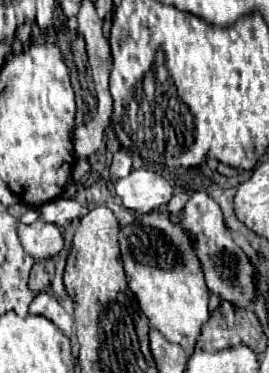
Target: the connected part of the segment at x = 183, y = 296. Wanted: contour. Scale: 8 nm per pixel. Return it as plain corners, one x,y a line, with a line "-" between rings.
155,211
155,213
145,213
137,217
131,225
123,227
119,235
119,243
121,243
121,259
123,259
129,289
137,297
141,311
149,319
149,325
161,331
167,341
179,343
185,349
193,349
203,323
207,323
209,319
209,309
207,309
209,289
205,285
201,265
195,257
191,237
187,237
187,233
179,229
179,225
173,223
167,215

